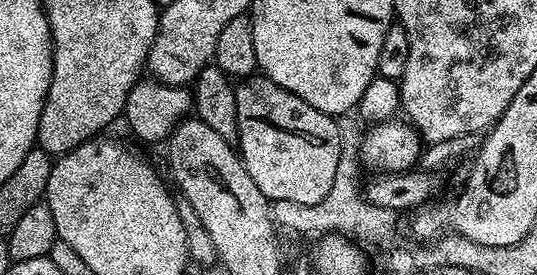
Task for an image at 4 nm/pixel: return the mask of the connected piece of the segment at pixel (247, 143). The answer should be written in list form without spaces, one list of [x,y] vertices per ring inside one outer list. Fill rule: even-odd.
[[[262,74],[244,79],[236,87],[237,151],[243,157],[249,178],[257,182],[257,190],[270,201],[285,199],[299,204],[313,204],[325,198],[336,177],[341,155],[341,134],[336,117],[309,106],[305,98],[297,98],[289,90],[277,86]]]

